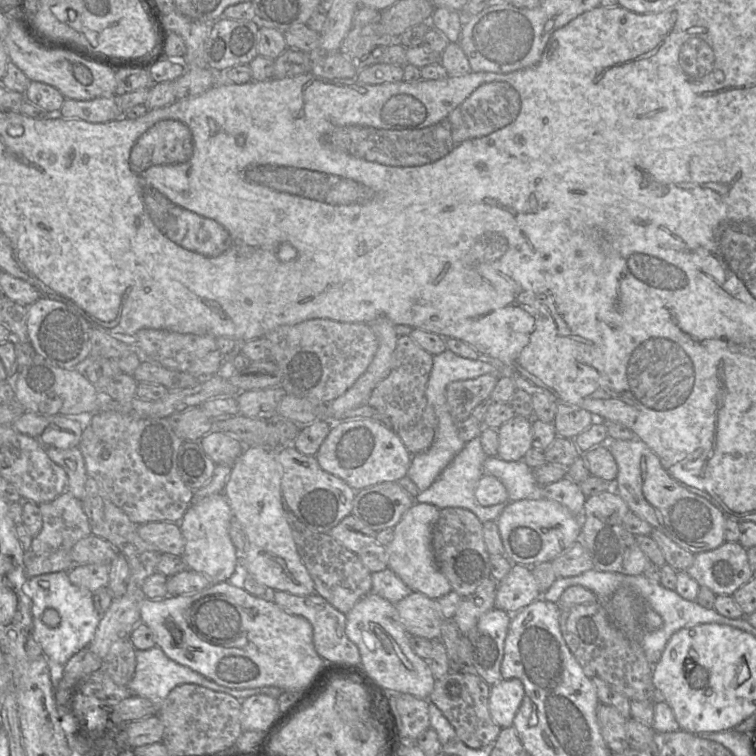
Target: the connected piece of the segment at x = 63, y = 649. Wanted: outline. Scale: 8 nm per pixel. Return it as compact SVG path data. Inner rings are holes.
M55 572L28 578L22 586L23 592L32 601L33 638L42 648L46 658L55 669L61 669L68 660L84 647L90 645L101 617L94 607L93 592L71 583L68 572ZM48 608L55 609L60 616L60 624L50 628L42 621L42 615Z

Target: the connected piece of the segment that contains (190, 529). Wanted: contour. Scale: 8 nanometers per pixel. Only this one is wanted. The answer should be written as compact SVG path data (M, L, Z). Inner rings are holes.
M222 492L192 502L179 523L185 539L182 558L187 568L205 576L210 584L226 582L240 569L240 553L229 535L233 518L230 505Z

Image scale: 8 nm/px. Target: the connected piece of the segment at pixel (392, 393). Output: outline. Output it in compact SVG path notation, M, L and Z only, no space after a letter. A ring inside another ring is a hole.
M410 336L398 337L392 357L392 369L374 388L367 402L367 405L390 420L392 430L411 455L421 453L431 446L438 427L438 417L425 394L432 366L432 354L421 348Z

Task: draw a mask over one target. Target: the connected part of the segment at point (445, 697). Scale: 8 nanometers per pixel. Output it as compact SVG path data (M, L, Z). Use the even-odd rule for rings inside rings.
M449 672L435 681L429 700L443 713L461 741L472 749L479 749L496 741L501 728L492 720L488 699L490 685L476 673Z

